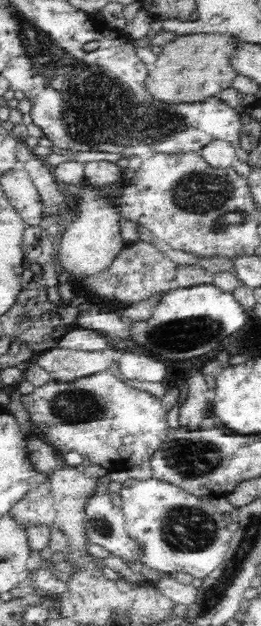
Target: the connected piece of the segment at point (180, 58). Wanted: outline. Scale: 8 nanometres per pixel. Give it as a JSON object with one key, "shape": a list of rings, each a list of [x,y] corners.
{"shape":[[[230,35],[175,36],[157,55],[144,80],[144,87],[154,100],[174,105],[199,103],[217,96],[220,91],[231,86],[237,75],[230,65],[230,52],[239,43]]]}

